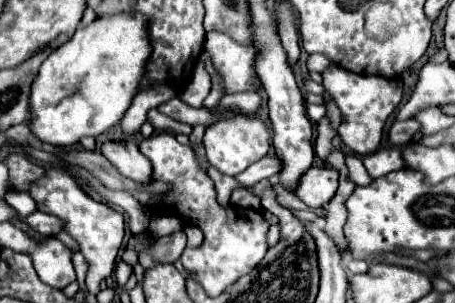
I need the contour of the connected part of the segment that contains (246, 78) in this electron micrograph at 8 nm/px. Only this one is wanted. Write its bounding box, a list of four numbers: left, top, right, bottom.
[204,33,260,93]

